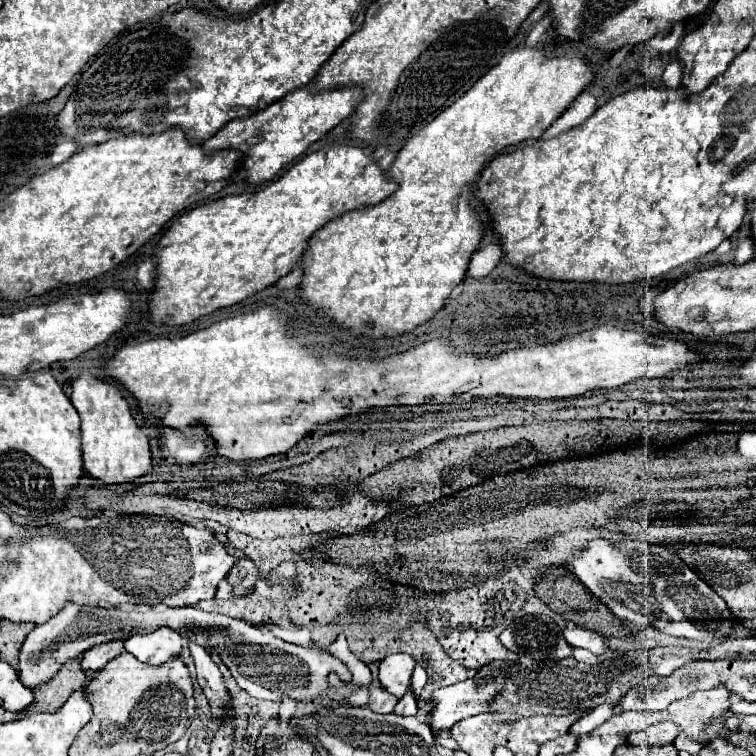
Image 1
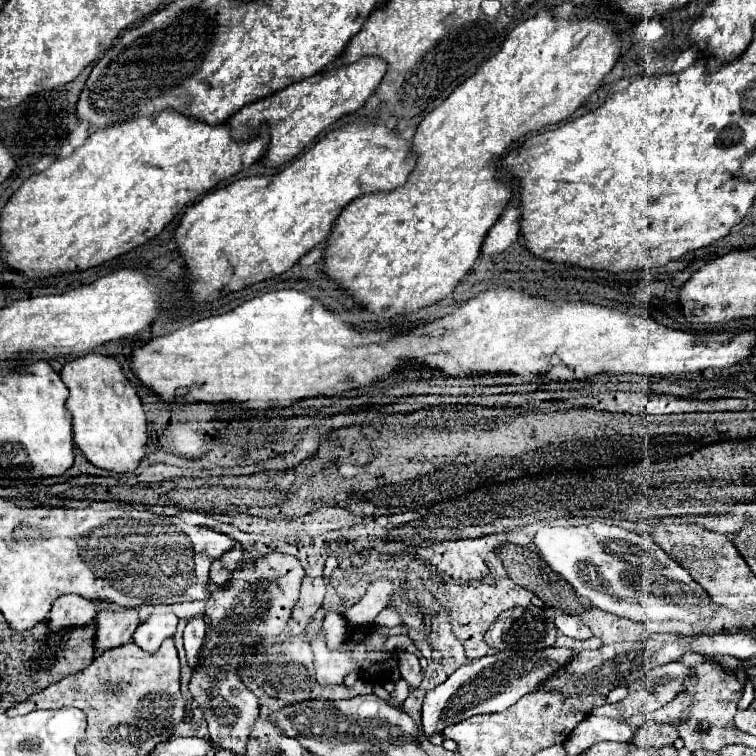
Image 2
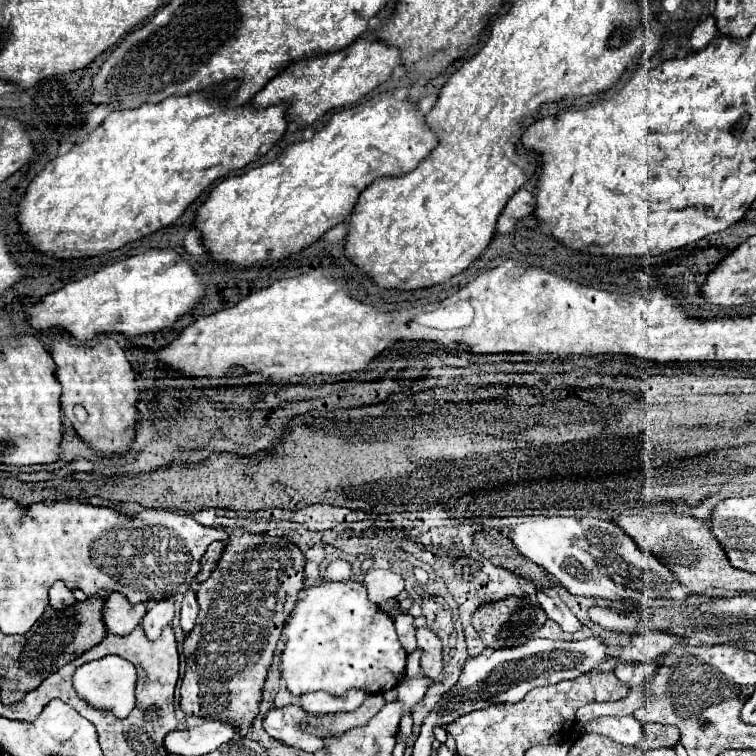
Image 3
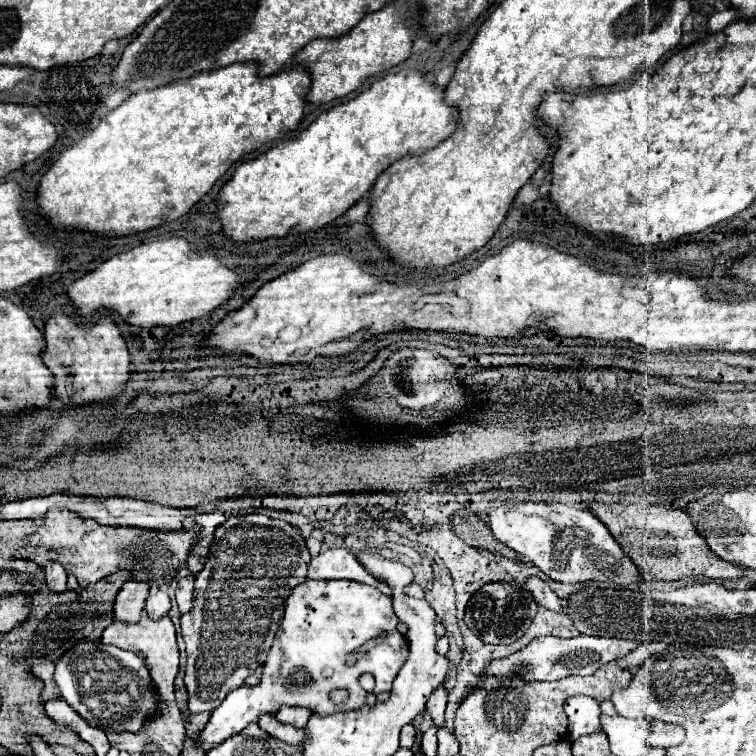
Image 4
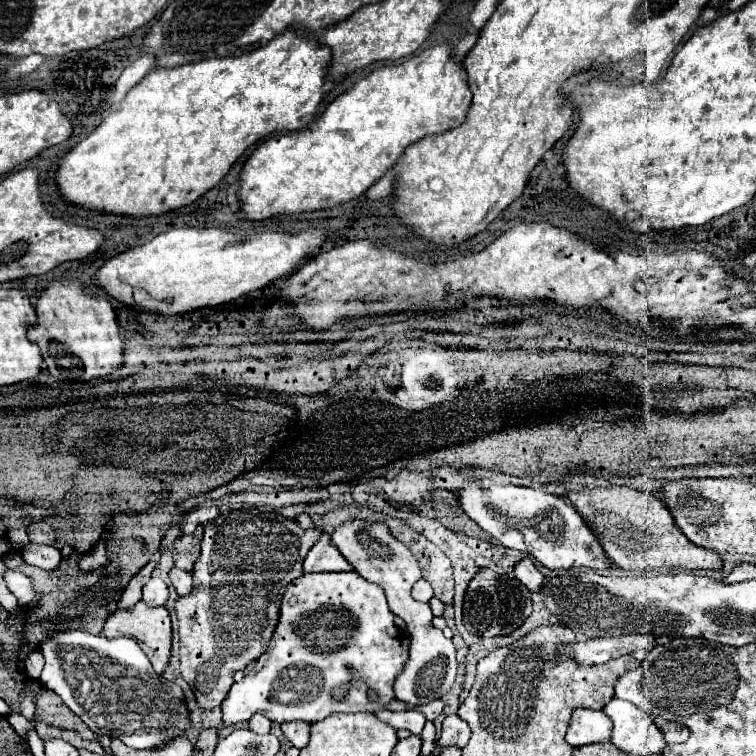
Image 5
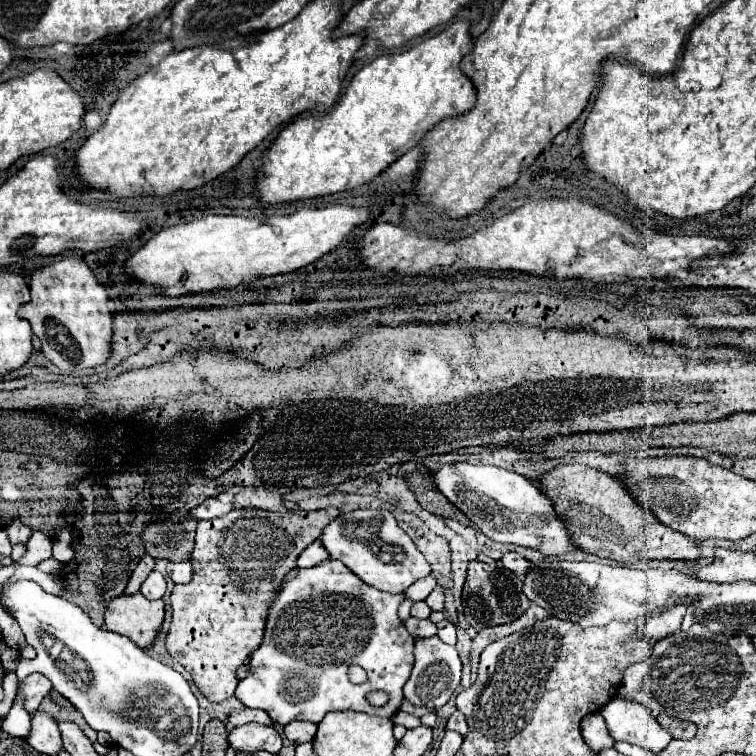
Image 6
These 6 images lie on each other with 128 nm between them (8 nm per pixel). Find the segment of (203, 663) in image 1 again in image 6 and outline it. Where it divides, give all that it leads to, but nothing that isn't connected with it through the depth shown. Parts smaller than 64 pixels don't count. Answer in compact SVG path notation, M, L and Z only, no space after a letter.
M178 560L178 562L168 562L166 568L168 576L176 582L176 584L186 584L192 578L192 564L190 560Z

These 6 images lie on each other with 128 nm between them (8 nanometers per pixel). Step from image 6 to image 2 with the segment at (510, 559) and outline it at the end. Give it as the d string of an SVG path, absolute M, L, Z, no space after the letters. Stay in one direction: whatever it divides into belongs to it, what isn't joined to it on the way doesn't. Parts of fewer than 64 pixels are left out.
M564 612L554 614L554 624L564 636L570 636L570 638L576 638L576 640L586 640L586 638L592 636L592 632L586 624L582 624L576 616L570 616L570 614L564 614Z

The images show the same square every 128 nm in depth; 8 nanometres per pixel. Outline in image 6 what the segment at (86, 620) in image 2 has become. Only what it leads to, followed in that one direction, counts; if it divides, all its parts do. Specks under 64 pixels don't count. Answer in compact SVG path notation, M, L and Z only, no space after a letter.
M34 530L30 540L28 540L26 554L18 562L14 562L14 564L36 566L40 560L46 560L46 558L52 558L52 540L44 532Z

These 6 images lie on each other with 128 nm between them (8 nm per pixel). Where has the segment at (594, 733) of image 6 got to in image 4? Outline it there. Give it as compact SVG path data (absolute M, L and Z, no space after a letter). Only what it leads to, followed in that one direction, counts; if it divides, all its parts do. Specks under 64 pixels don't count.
M574 696L566 700L566 716L570 720L568 734L576 740L584 734L594 734L600 730L600 708L594 698Z

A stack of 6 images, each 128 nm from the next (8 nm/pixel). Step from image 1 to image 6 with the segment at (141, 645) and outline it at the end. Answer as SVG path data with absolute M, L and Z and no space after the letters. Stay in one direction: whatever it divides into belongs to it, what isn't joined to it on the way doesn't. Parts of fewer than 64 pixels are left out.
M152 570L152 572L148 574L148 578L142 582L140 592L142 592L146 598L150 598L150 600L162 598L162 594L166 592L166 580L164 580L164 576L162 576L158 570Z

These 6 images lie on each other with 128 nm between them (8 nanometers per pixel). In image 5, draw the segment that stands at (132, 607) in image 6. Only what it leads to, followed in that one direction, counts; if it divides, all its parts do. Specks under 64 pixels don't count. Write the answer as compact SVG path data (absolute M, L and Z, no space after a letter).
M142 600L130 608L130 610L116 610L112 616L108 616L102 634L106 638L116 638L116 636L130 636L138 642L138 646L144 650L144 654L150 658L152 666L156 668L156 672L164 672L166 664L168 664L168 656L170 656L170 636L172 636L172 628L170 628L170 616L168 610L164 606L160 608L152 608L146 606Z

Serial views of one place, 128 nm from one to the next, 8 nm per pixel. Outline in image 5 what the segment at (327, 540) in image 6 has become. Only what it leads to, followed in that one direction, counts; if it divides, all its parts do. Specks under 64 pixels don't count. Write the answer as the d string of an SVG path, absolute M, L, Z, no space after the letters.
M348 520L332 532L332 544L336 546L336 550L340 550L340 554L348 560L348 564L352 564L352 568L360 576L364 576L368 582L378 584L386 592L390 610L406 622L406 630L410 634L410 658L406 662L404 672L396 678L396 698L404 700L410 706L428 704L432 700L442 698L454 686L456 680L456 650L452 640L448 640L442 634L442 630L432 626L434 614L430 606L416 602L410 596L412 586L422 578L422 566L418 564L416 556L404 542L394 538L390 526L380 520Z

